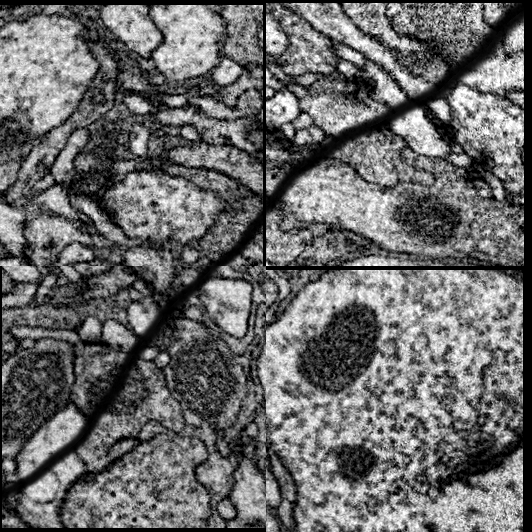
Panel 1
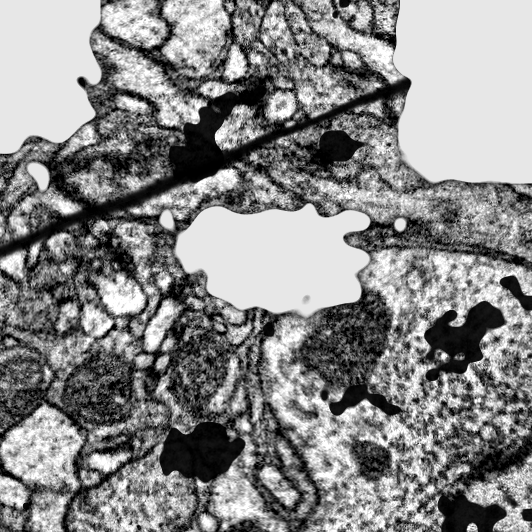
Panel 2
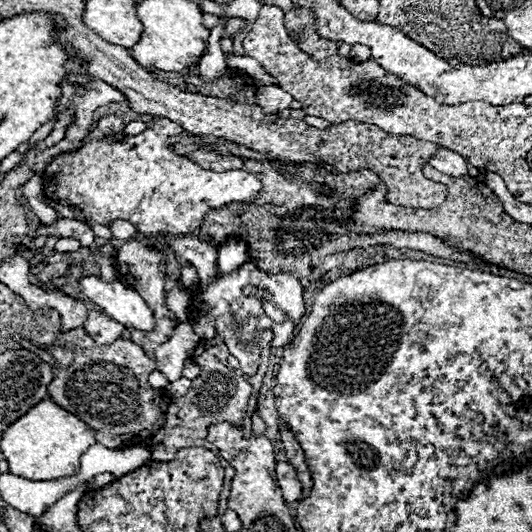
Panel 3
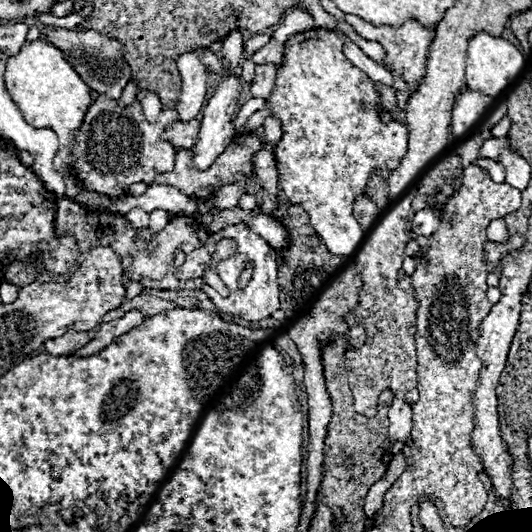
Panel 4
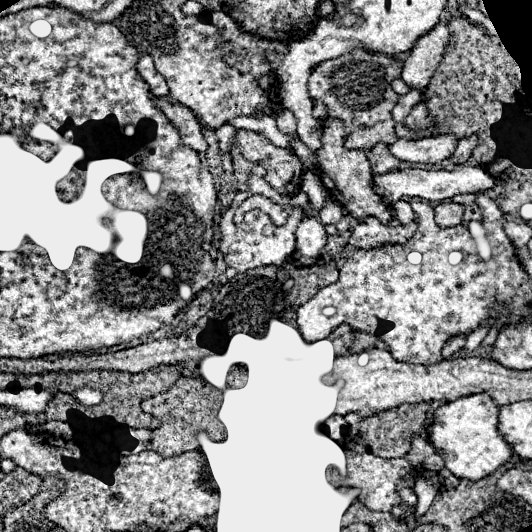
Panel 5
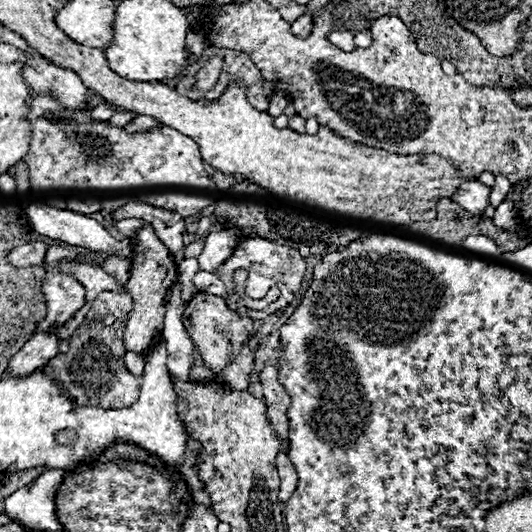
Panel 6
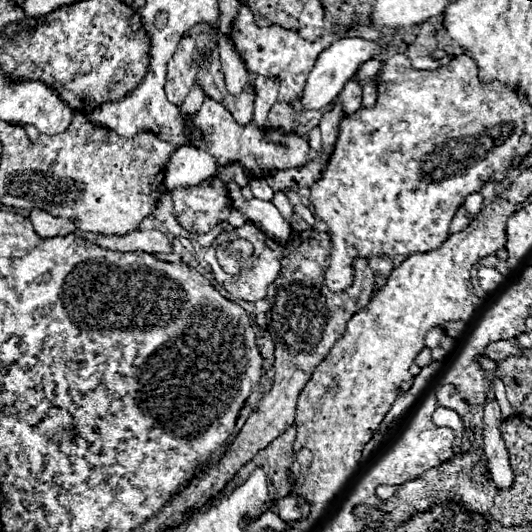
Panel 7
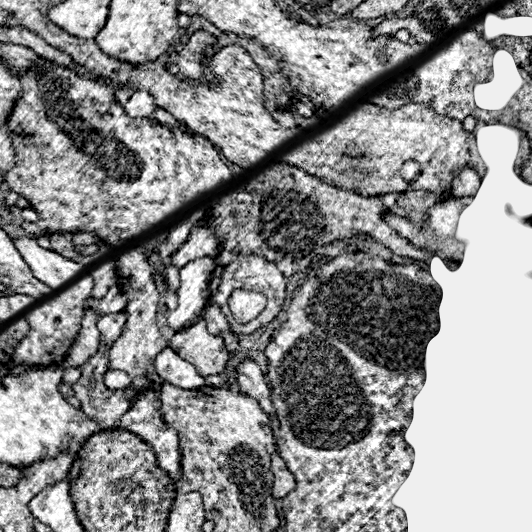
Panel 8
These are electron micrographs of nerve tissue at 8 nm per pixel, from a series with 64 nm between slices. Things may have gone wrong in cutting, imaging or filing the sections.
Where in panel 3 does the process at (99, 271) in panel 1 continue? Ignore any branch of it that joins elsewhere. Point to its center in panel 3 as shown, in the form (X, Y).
(58, 265)

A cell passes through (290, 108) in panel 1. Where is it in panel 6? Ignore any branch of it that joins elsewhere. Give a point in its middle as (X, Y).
(278, 103)

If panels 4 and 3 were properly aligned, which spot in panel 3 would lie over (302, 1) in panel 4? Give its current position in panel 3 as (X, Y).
(11, 179)

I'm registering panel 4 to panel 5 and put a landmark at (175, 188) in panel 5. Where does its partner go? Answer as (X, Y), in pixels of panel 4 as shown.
(184, 349)

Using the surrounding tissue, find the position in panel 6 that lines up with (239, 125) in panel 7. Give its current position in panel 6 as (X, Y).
(134, 302)

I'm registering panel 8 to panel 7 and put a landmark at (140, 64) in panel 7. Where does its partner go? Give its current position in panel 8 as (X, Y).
(119, 444)

